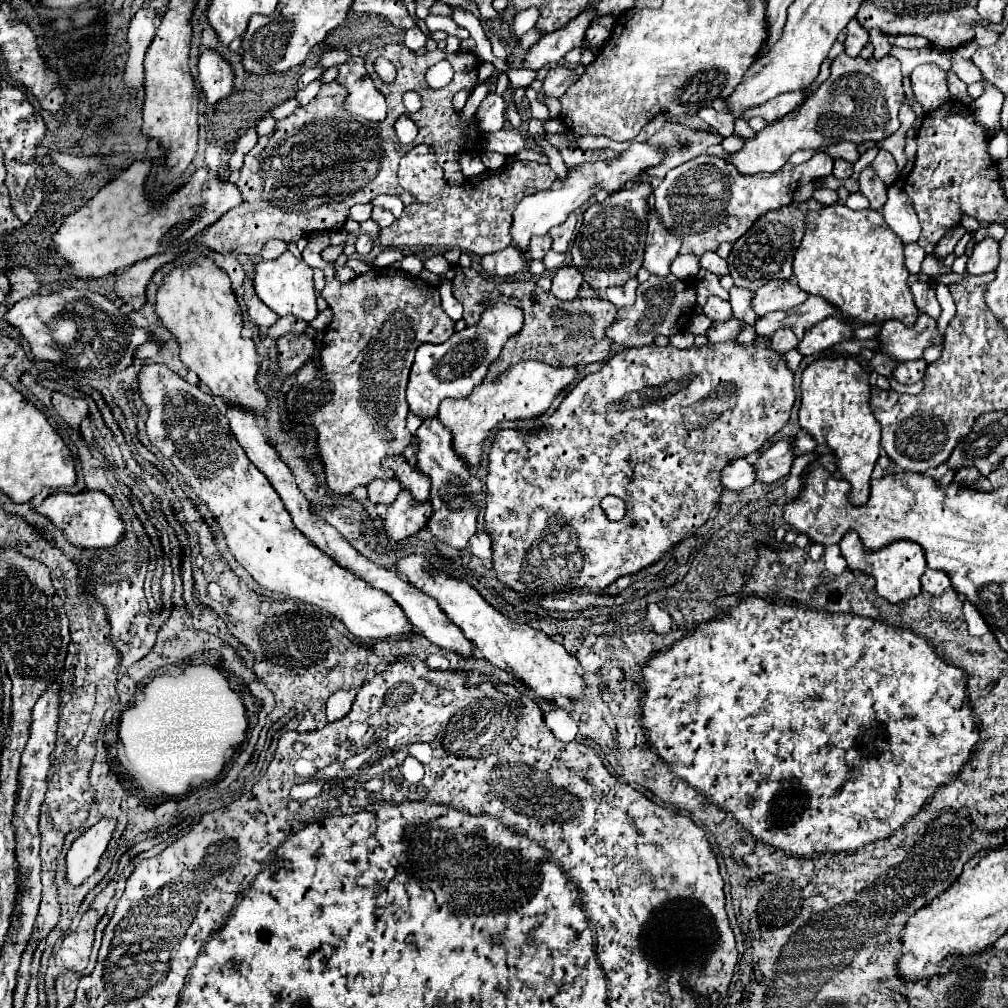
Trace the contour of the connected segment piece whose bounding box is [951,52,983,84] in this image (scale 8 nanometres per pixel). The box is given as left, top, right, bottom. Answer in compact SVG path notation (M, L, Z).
M953 52L953 56L951 56L951 62L953 62L951 70L953 70L958 78L965 84L971 84L971 82L983 80L983 78L981 78L981 72L979 72L979 68L973 68L973 62L971 62L971 60L965 60L965 58L961 58L957 52Z

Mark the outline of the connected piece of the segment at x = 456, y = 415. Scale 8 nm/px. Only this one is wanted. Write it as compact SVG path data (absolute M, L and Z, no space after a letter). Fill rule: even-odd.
M519 362L519 366L511 366L511 370L503 372L495 382L489 384L481 384L477 386L469 398L461 398L461 400L453 400L447 398L439 404L439 420L443 426L447 426L447 430L453 436L453 450L455 454L459 454L459 458L469 466L479 466L481 460L481 444L485 438L491 436L491 432L495 428L501 426L501 422L505 420L517 420L517 418L533 418L539 416L541 412L545 412L553 398L565 388L569 386L577 376L577 370L573 368L551 368L545 362Z

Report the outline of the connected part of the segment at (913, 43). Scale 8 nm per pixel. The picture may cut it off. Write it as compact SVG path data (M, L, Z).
M895 36L893 44L901 48L923 48L925 44L929 44L929 40L923 36Z

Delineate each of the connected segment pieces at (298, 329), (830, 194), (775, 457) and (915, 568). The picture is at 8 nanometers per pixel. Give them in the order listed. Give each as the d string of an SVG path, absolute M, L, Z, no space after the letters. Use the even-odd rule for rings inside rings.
M283 316L279 318L269 330L267 330L267 338L269 340L277 340L279 336L287 334L287 332L293 332L293 334L301 334L303 330L307 328L307 324L295 316Z
M815 188L813 198L815 198L817 202L821 202L821 204L827 206L827 204L837 202L837 192L835 192L835 190L829 190L829 188Z
M783 438L771 444L767 450L761 450L757 460L753 462L755 468L755 482L759 484L773 484L779 478L787 476L791 470L793 454L789 450L791 438Z
M849 530L847 536L843 536L843 540L839 542L839 548L847 560L849 570L861 570L863 574L869 574L877 580L875 590L881 598L885 598L889 602L903 602L903 600L909 600L909 598L915 598L917 594L921 594L921 576L923 576L927 564L925 564L925 556L923 556L923 550L919 544L899 540L877 552L867 552L865 556L859 558L855 554L855 532Z

